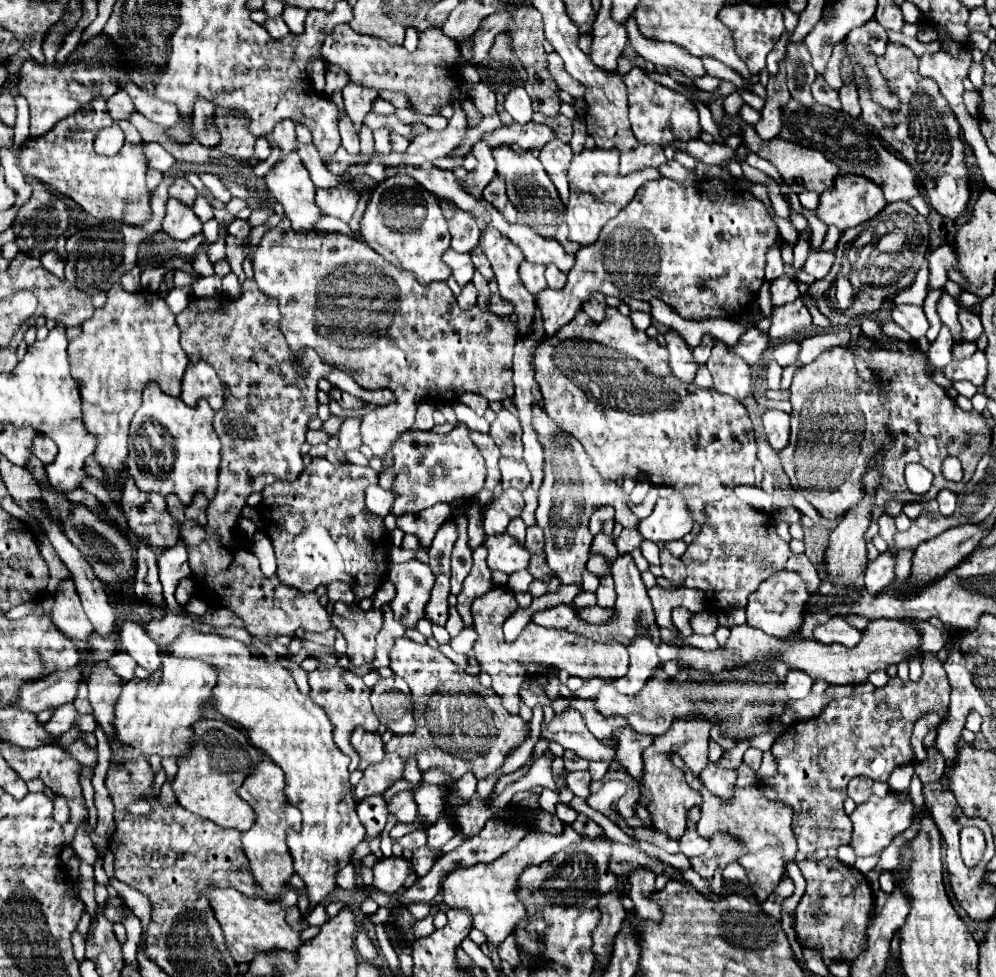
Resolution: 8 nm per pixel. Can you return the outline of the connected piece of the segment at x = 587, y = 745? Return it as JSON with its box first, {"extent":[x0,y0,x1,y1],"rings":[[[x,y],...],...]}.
{"extent":[542,708,616,760],"rings":[[[566,708],[560,714],[554,714],[552,722],[542,722],[542,734],[548,742],[558,742],[564,750],[572,750],[584,760],[612,760],[616,748],[610,748],[596,740],[586,728],[582,716],[574,708]]]}

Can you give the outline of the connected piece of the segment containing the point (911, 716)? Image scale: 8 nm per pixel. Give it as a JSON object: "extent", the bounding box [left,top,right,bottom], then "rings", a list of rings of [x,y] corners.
{"extent":[758,654,950,854],"rings":[[[924,654],[922,658],[922,680],[920,682],[902,682],[898,676],[890,678],[884,688],[876,688],[876,692],[856,694],[844,698],[836,698],[828,702],[818,718],[796,722],[790,730],[786,730],[772,746],[772,752],[778,762],[776,776],[758,782],[760,792],[770,800],[780,800],[794,810],[798,826],[794,828],[798,850],[802,854],[816,852],[820,848],[838,848],[850,842],[852,836],[852,822],[844,812],[846,800],[846,786],[856,776],[866,776],[878,782],[886,782],[894,768],[904,764],[914,764],[914,752],[910,746],[910,736],[914,722],[918,720],[920,712],[938,712],[946,716],[948,712],[948,696],[950,686],[944,674],[942,664],[936,660],[934,654]]]}

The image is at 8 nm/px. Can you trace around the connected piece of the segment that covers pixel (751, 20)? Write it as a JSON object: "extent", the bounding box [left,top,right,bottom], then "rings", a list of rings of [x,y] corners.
{"extent":[720,6,784,74],"rings":[[[726,6],[720,10],[720,22],[724,22],[732,30],[736,54],[748,64],[750,74],[760,74],[766,68],[766,52],[774,48],[774,44],[784,32],[782,12],[776,6]]]}

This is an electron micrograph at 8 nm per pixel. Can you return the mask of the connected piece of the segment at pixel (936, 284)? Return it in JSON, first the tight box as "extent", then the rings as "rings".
{"extent":[928,244,956,290],"rings":[[[942,244],[930,254],[930,278],[928,278],[928,290],[942,288],[946,284],[946,268],[956,264],[956,252],[952,244]]]}

